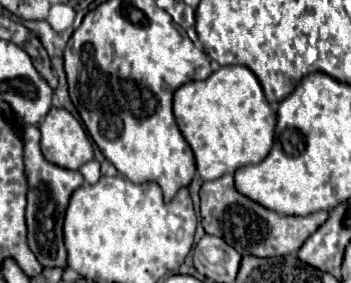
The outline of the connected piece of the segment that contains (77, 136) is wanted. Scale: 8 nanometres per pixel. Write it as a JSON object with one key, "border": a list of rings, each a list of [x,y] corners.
{"border":[[[52,107],[38,125],[44,157],[64,169],[80,169],[94,157],[92,143],[82,125],[62,107]]]}

